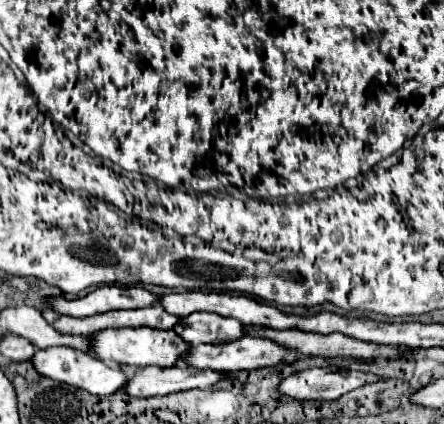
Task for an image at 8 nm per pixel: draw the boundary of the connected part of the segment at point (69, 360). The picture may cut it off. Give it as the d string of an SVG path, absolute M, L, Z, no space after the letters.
M50 346L50 348L38 350L30 362L38 374L52 378L56 382L64 382L64 384L82 388L82 390L96 394L96 396L110 396L110 394L118 392L120 388L124 388L124 382L126 382L124 372L118 370L116 366L108 366L108 364L88 356L86 352L80 352L70 346Z

